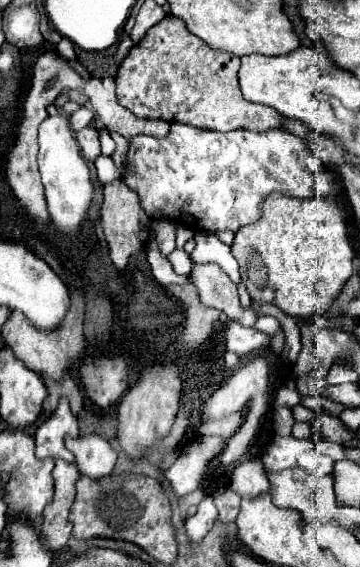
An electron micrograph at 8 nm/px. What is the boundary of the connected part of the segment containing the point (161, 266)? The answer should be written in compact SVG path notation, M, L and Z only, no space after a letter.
M152 242L152 244L150 244L148 262L150 262L150 266L152 266L152 274L154 274L154 278L156 278L160 284L164 284L164 286L168 286L168 284L184 286L184 284L188 282L188 278L186 278L186 276L178 276L178 274L174 274L174 270L172 270L170 262L168 262L160 252L158 252L156 242Z

